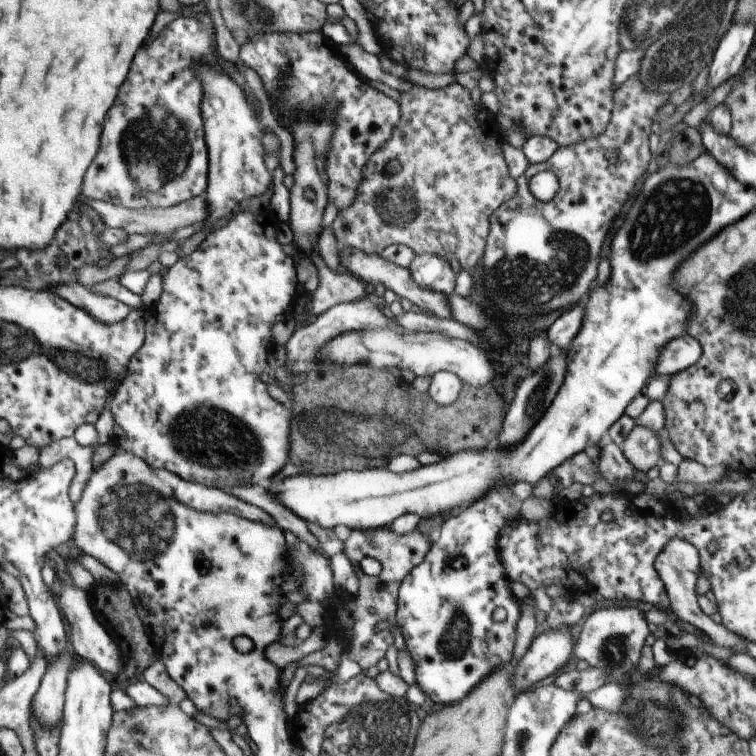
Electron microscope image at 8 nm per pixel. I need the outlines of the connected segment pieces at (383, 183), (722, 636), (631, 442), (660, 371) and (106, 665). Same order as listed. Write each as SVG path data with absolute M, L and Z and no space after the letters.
M455 81L438 89L411 85L409 90L400 93L399 104L402 111L402 123L401 118L399 118L399 123L393 128L387 143L383 143L370 156L369 163L362 168L361 184L357 188L357 194L355 194L353 202L349 207L339 209L337 216L330 224L336 240L337 254L340 256L341 251L352 252L353 249L359 249L366 256L371 253L379 255L381 251L390 245L405 245L412 248L415 255L432 254L444 259L454 256L455 260L459 262L460 268L471 275L475 264L479 262L479 258L483 256L483 251L486 248L487 226L490 226L487 222L490 222L497 208L506 200L513 198L518 191L515 176L511 176L511 168L507 168L507 156L503 156L503 124L499 124L499 116L495 112L491 112L491 108L487 108L487 104L473 104L470 91Z
M677 537L673 538L654 558L653 567L657 570L659 578L666 587L666 593L670 601L668 606L676 614L677 618L683 620L683 622L687 622L687 624L691 624L699 632L703 632L713 644L730 648L735 654L747 654L747 647L743 637L731 632L730 629L726 629L722 624L715 623L709 616L705 616L699 608L698 602L696 601L697 594L694 591L699 575L698 552L692 544Z
M635 425L619 447L635 470L647 472L661 461L660 440L649 427Z
M687 332L662 348L655 364L655 375L673 376L698 362L702 355L701 345Z
M62 582L60 585L61 589L58 592L59 600L57 603L70 624L70 641L77 660L89 661L97 668L117 675L122 664L122 654L119 645L105 626L100 623L89 602L87 592L77 588L72 583Z

